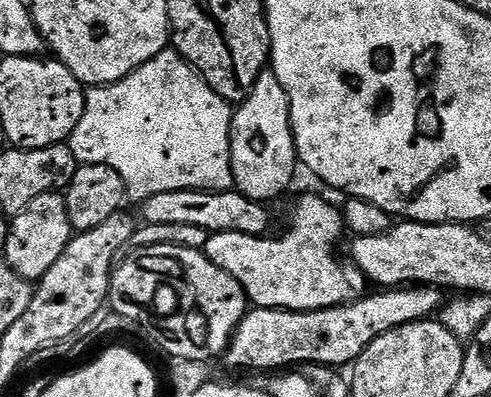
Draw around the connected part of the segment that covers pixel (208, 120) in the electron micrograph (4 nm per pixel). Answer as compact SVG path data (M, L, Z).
M172 48L155 59L143 63L131 75L113 85L98 85L85 94L83 119L75 127L67 142L75 159L82 165L106 165L119 171L130 202L140 203L163 191L191 191L202 189L221 193L234 188L231 167L231 131L234 106L202 79Z

